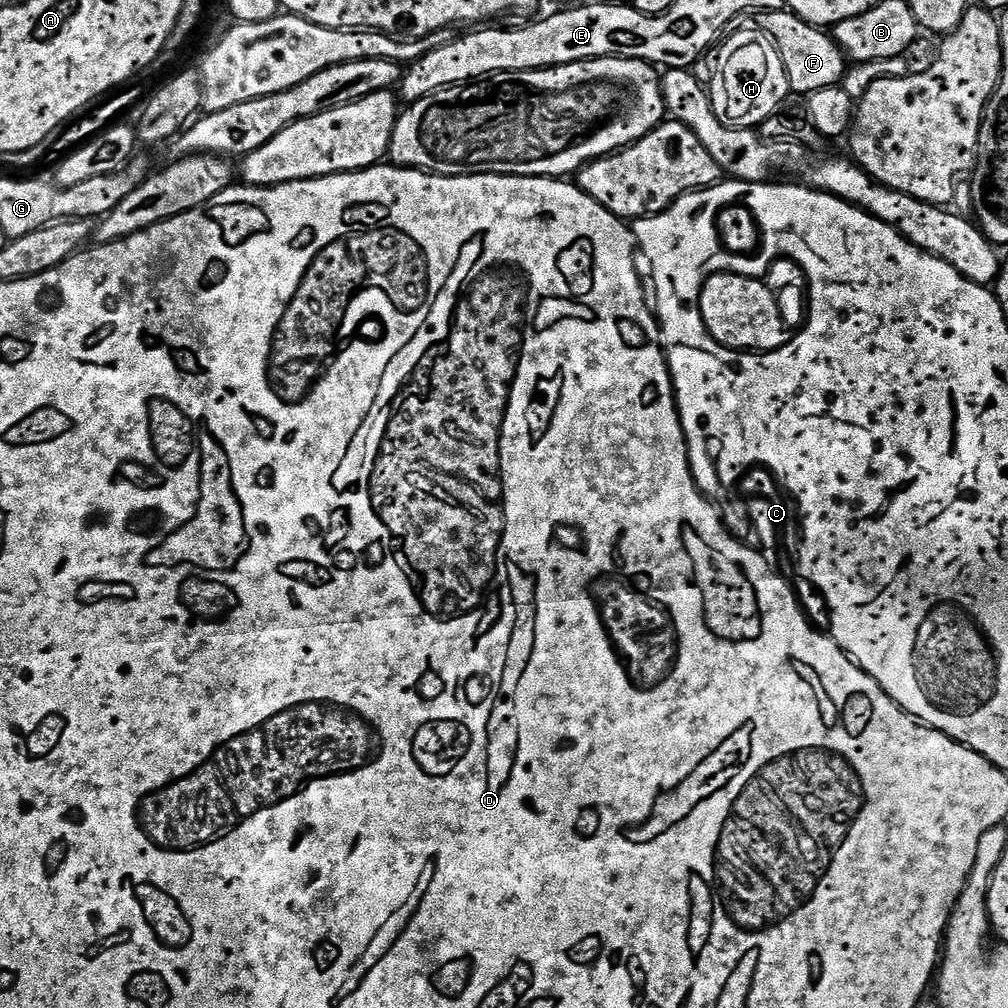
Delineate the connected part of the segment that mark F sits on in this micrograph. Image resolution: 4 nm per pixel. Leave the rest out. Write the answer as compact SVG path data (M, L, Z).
M787 10L759 13L758 20L760 31L765 32L778 46L778 54L786 70L788 87L793 93L811 94L823 88L837 87L843 81L846 57L825 29L808 24Z

